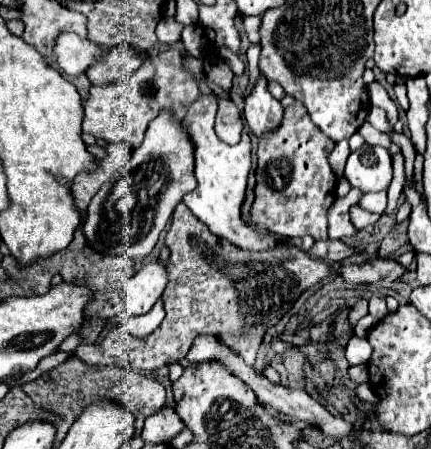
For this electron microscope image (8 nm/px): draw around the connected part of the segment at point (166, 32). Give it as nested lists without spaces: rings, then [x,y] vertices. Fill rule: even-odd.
[[[164,17],[158,27],[156,27],[156,35],[158,35],[158,41],[162,43],[176,43],[180,41],[180,35],[182,35],[182,25],[174,21],[174,17]]]

